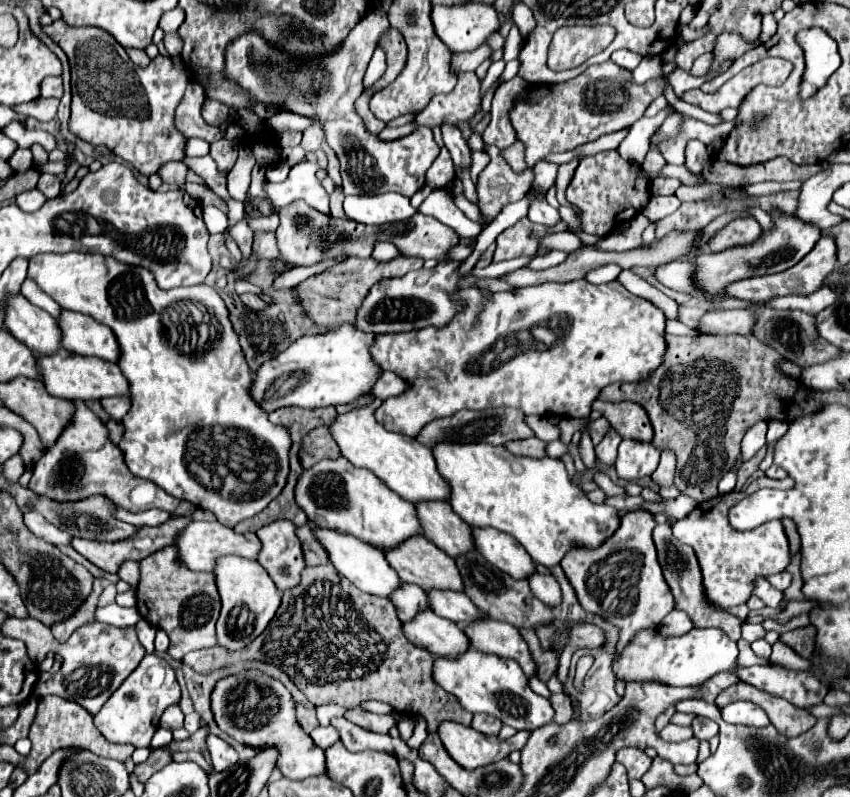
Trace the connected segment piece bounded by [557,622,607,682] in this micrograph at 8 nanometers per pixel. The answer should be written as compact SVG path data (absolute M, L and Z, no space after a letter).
M579 622L573 626L573 630L569 632L569 640L563 648L560 656L560 664L558 668L558 679L561 682L565 682L569 673L569 666L571 662L571 656L573 652L582 648L601 648L605 644L607 636L603 632L603 628L595 626L595 624L585 624L585 622Z

